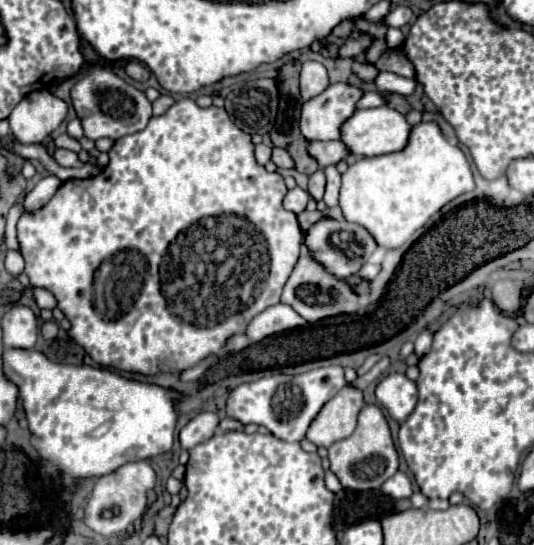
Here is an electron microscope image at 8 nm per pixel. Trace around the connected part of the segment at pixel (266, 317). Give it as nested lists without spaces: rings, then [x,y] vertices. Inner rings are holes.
[[[276,303],[264,309],[258,317],[254,317],[254,321],[246,329],[246,335],[250,337],[252,343],[258,343],[264,337],[270,337],[274,333],[282,333],[282,331],[290,331],[296,327],[306,327],[306,325],[308,321],[300,317],[290,305]]]

